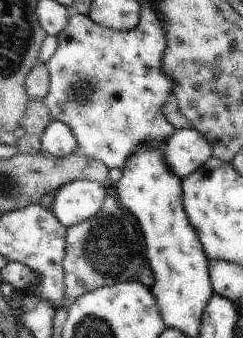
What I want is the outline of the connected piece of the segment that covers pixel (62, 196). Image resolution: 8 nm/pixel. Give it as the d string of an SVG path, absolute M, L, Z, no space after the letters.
M88 179L69 182L56 191L51 211L66 228L76 226L102 208L109 189L103 183Z

